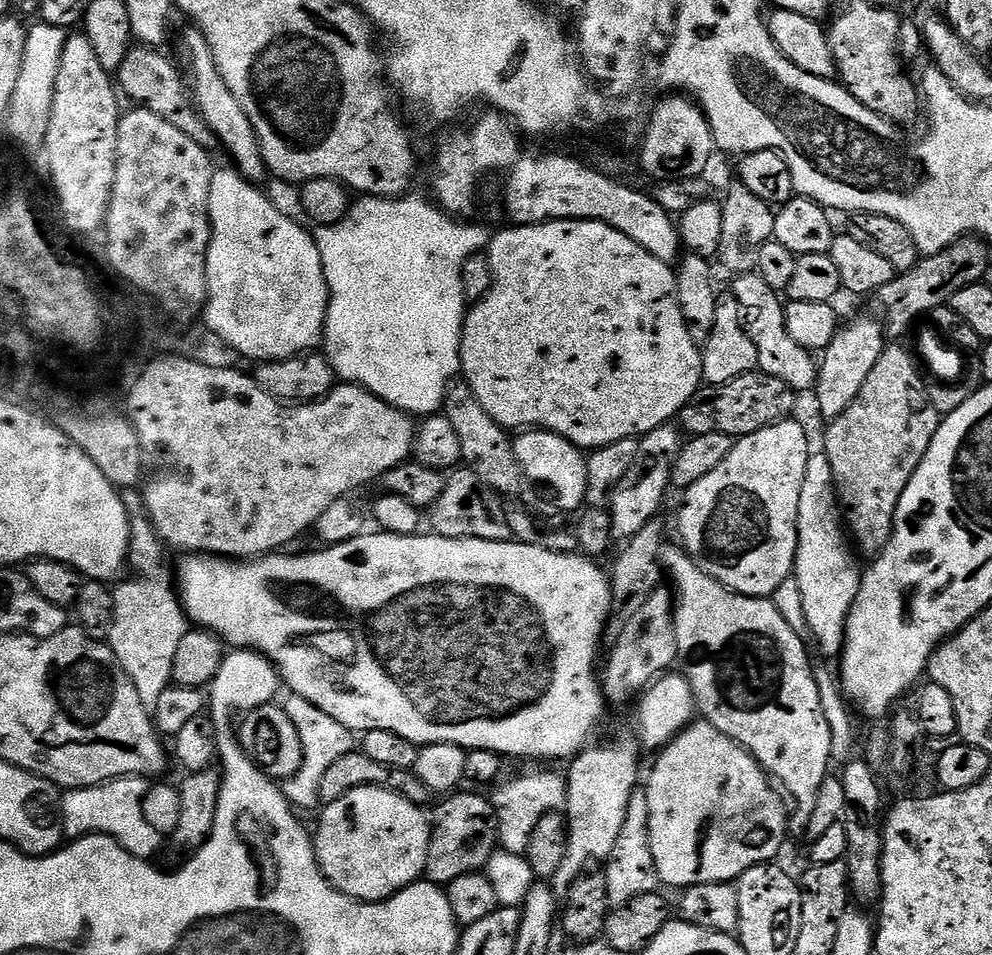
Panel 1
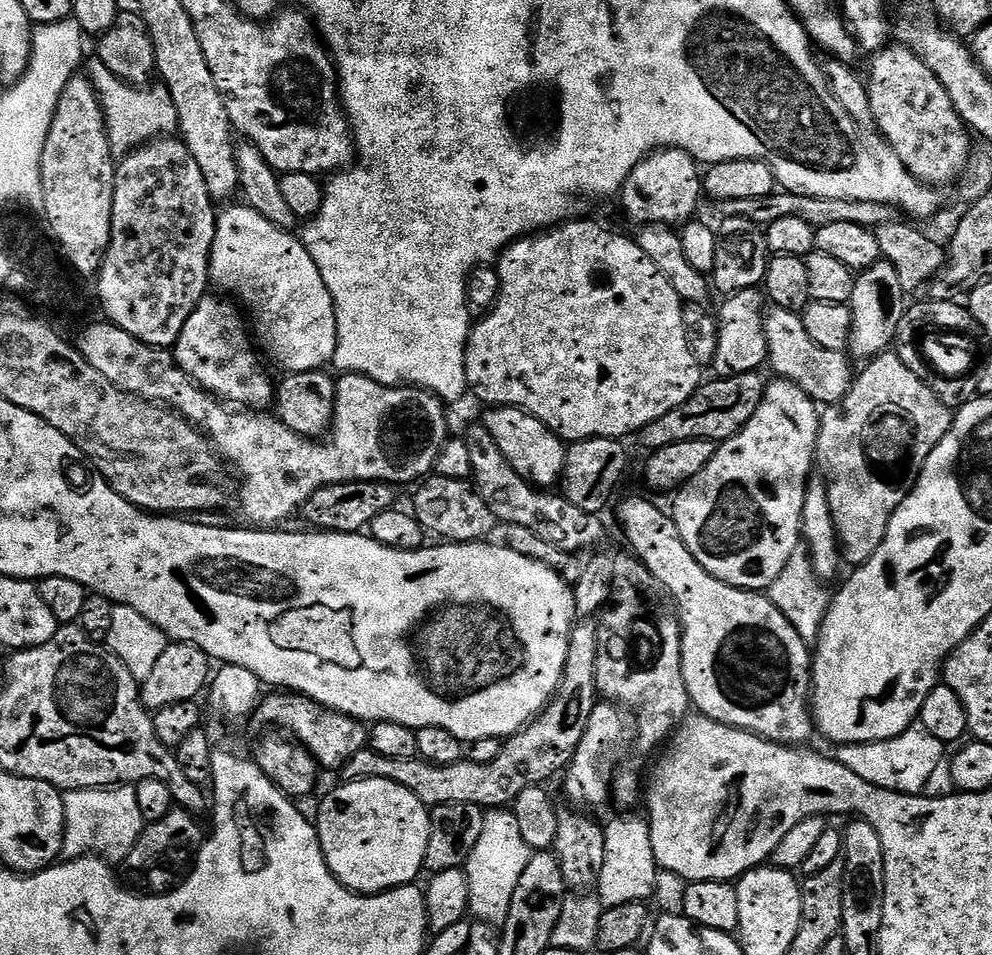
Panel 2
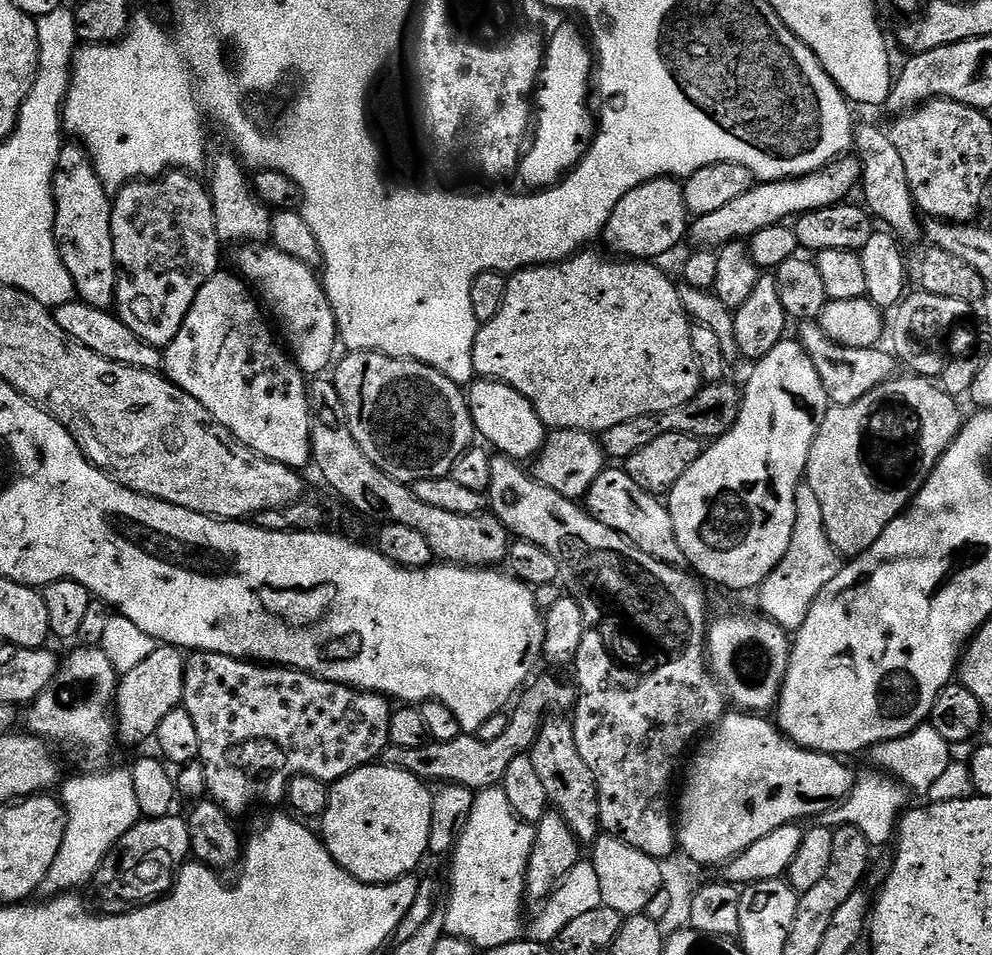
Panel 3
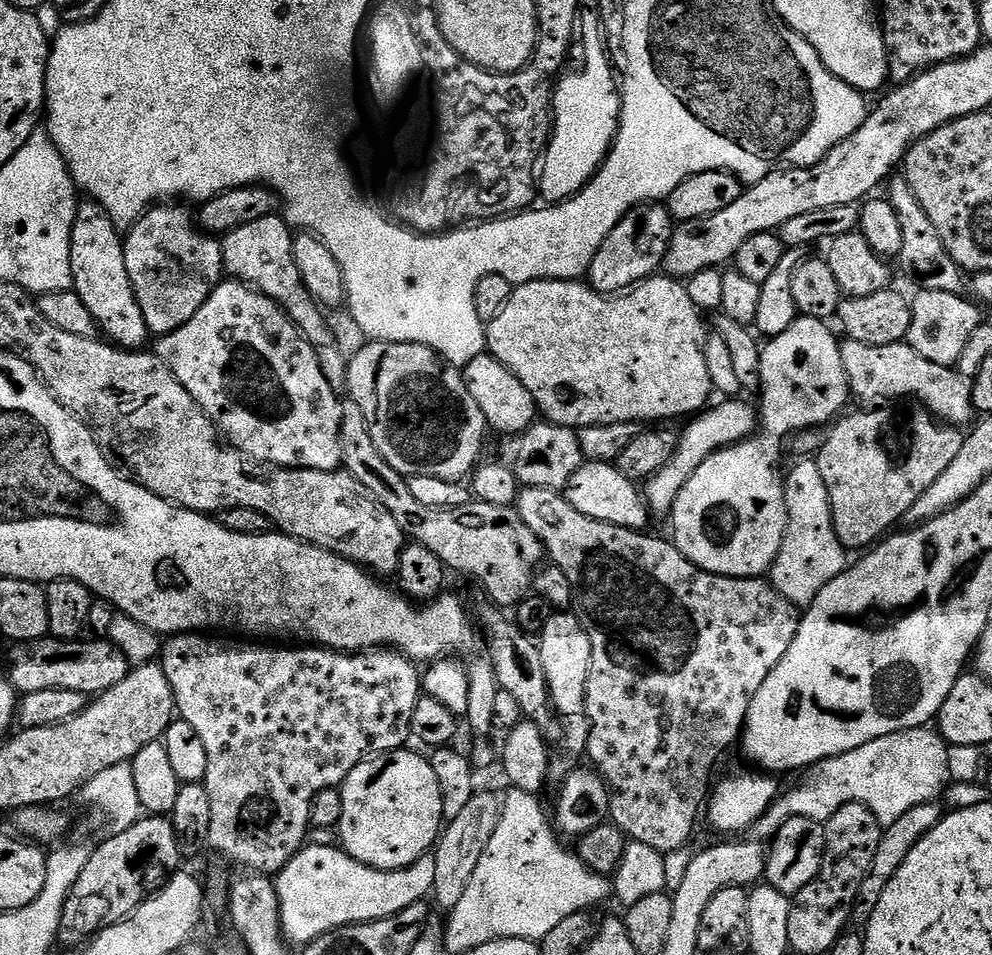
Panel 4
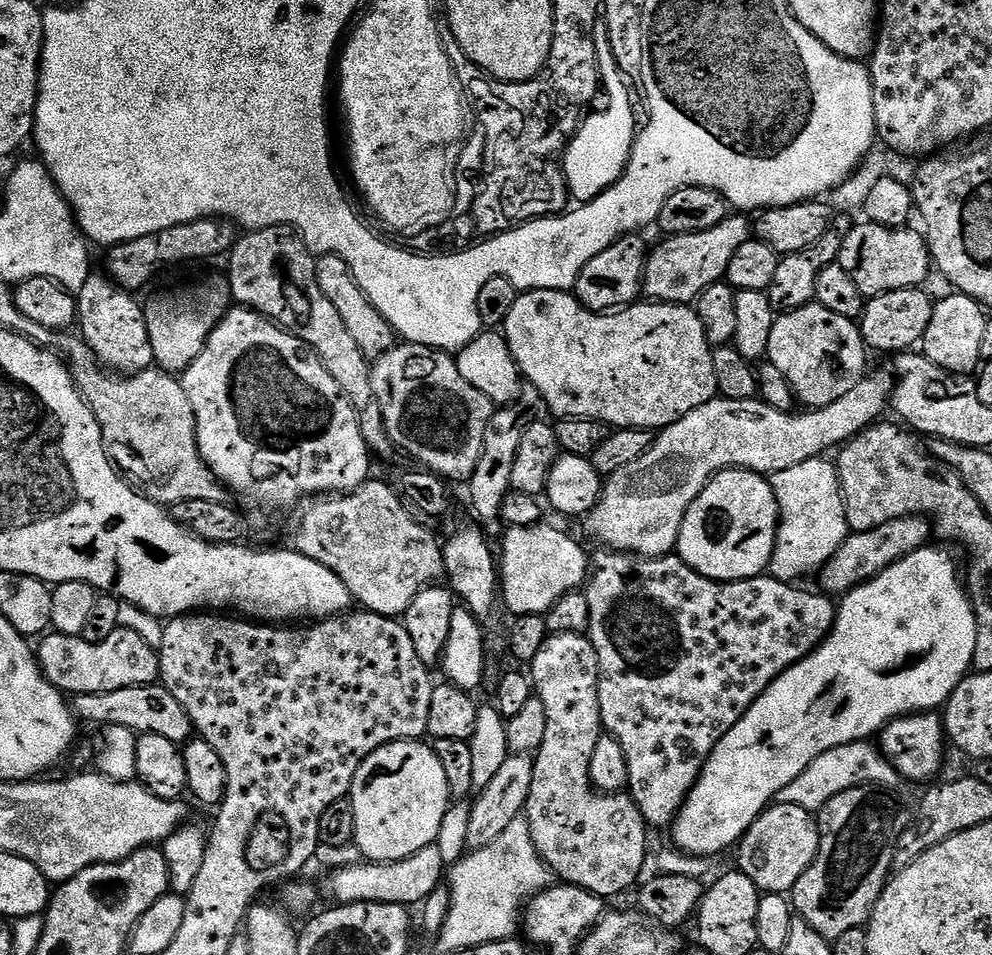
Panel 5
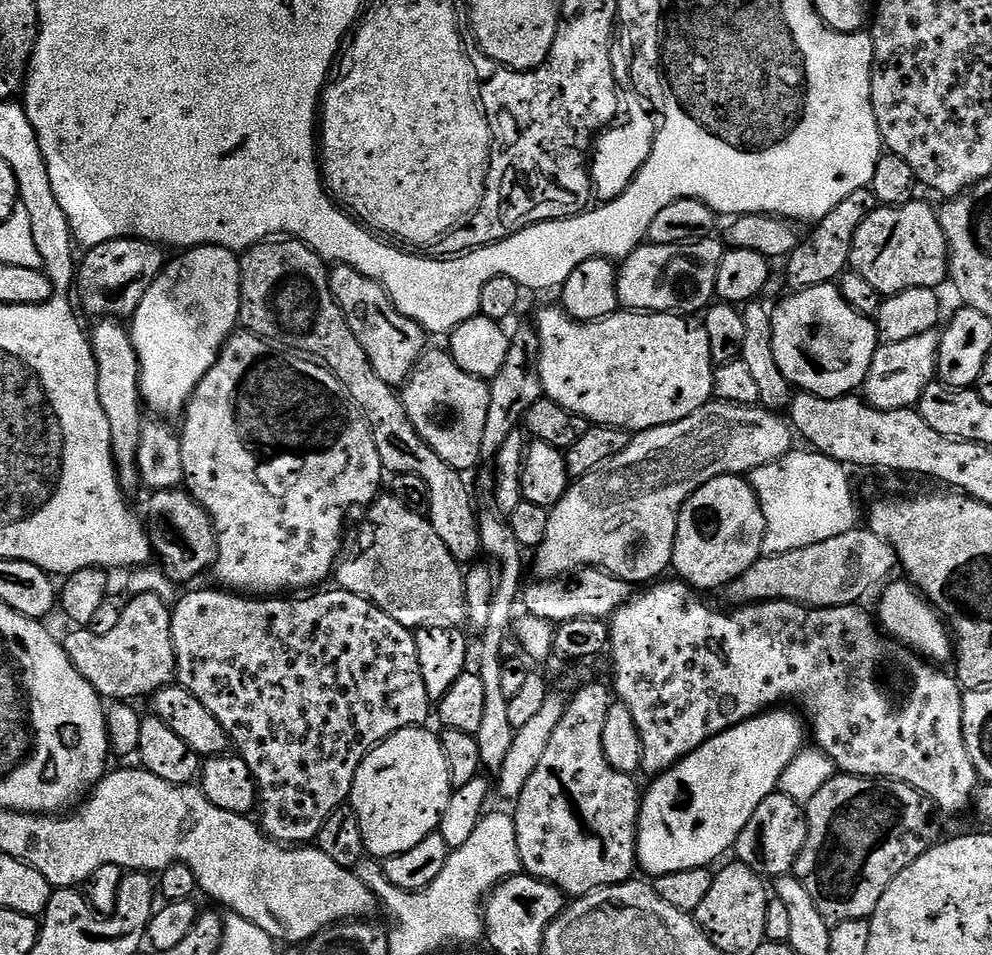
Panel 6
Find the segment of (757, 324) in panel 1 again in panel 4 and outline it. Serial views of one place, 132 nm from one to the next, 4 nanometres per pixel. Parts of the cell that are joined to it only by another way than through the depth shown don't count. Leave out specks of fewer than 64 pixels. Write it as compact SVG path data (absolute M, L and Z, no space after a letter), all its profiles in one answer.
M845 339L840 346L842 362L848 375L848 386L853 397L865 400L865 405L877 402L900 402L903 396L913 396L913 401L927 408L943 423L965 426L973 423L972 385L969 377L955 367L938 366L918 355L906 342L890 346L866 346L866 342Z

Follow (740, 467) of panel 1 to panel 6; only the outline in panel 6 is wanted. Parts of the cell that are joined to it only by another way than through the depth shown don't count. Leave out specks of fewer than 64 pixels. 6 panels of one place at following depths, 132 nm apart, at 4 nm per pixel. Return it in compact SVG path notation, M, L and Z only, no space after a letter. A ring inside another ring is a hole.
M835 283L801 288L788 295L779 301L781 304L772 312L774 359L778 362L778 370L782 370L789 384L800 392L809 392L822 398L853 395L863 385L878 347L875 323L861 312L854 311L844 301ZM743 475L719 476L706 482L706 486L702 486L682 506L676 527L672 568L675 575L685 584L692 585L693 589L723 589L737 576L750 570L750 566L754 566L754 562L760 559L764 551L765 534L766 518L762 518L762 506L754 494L751 483Z

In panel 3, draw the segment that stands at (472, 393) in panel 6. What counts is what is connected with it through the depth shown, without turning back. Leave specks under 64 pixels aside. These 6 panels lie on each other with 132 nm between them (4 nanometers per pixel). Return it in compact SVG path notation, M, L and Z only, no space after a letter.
M348 352L340 365L337 363L334 383L344 407L344 419L354 434L354 442L390 478L409 486L422 478L442 478L449 475L464 451L473 447L472 436L477 435L472 425L465 389L446 374L417 360L399 360L381 352Z

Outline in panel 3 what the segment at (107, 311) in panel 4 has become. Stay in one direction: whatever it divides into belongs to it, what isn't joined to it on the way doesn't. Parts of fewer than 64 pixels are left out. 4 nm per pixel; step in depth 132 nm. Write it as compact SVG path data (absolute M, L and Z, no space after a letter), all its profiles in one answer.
M68 142L60 149L52 193L56 199L56 245L60 248L62 262L66 262L66 270L70 270L70 278L74 278L77 297L95 308L111 309L116 303L112 200L108 189L98 178L96 167L92 165L92 159L88 156L87 150L79 143Z

